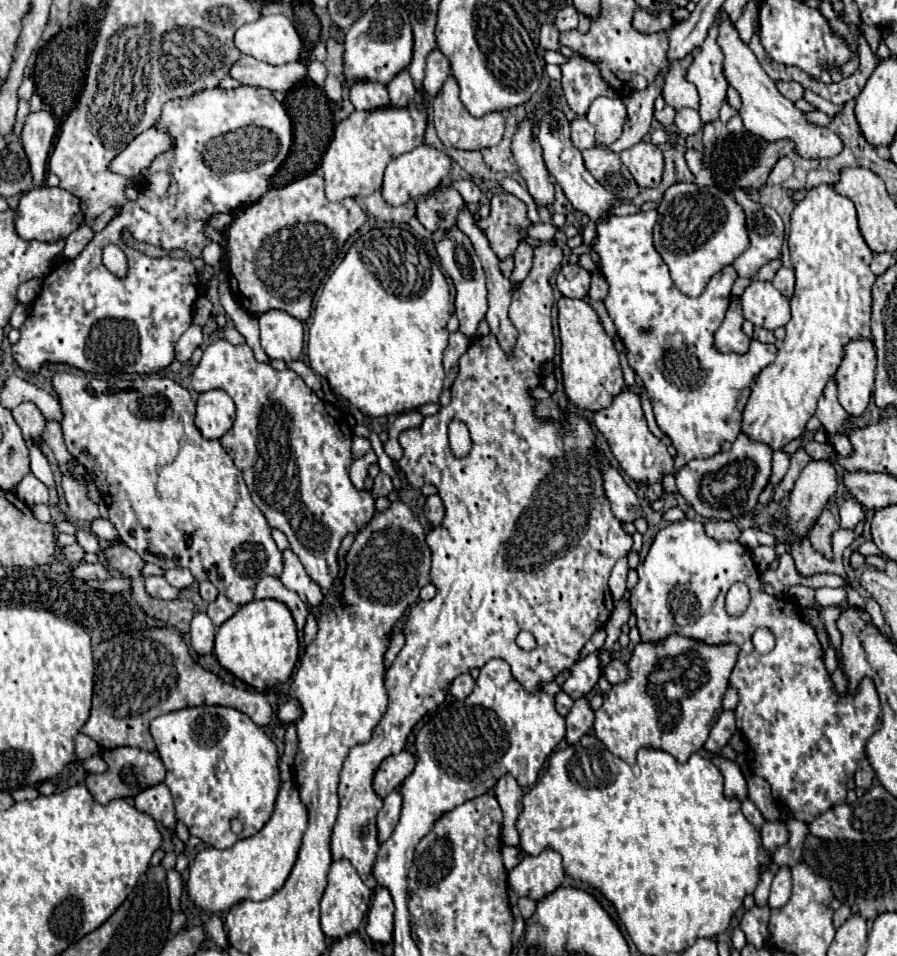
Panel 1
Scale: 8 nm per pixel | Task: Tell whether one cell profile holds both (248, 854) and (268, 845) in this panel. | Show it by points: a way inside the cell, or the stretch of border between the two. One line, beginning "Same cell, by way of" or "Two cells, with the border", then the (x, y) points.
Same cell, by way of (255, 844)

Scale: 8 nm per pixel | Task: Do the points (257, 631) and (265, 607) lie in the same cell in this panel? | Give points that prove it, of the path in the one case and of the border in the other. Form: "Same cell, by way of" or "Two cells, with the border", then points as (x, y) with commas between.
Same cell, by way of (257, 619)

